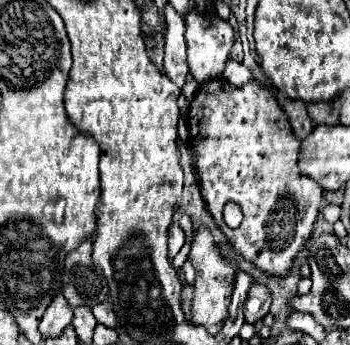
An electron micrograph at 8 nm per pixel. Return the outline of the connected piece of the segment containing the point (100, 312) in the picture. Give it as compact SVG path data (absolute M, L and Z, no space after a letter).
M103 301L99 305L93 307L93 315L97 317L99 323L107 325L107 327L115 327L117 325L117 317L115 317L115 311L113 311L113 305L109 301Z

